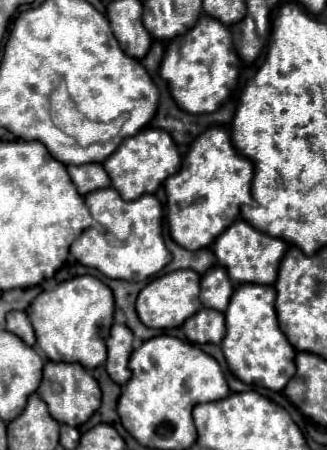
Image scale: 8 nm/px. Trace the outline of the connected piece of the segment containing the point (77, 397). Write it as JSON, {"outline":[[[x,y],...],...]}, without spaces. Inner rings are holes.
{"outline":[[[47,360],[45,370],[43,370],[43,380],[41,380],[37,394],[45,400],[49,414],[57,422],[63,422],[63,424],[69,424],[69,426],[79,426],[79,424],[87,422],[91,418],[91,414],[101,404],[101,390],[99,390],[97,380],[77,362]]]}

